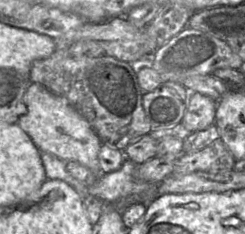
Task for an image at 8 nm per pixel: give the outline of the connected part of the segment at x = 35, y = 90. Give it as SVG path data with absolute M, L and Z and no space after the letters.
M30 82L23 101L26 112L20 116L17 124L29 135L40 152L50 153L65 162L76 161L97 177L101 175L98 156L102 143L89 122L67 100L42 84Z

